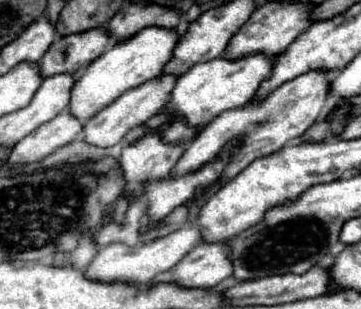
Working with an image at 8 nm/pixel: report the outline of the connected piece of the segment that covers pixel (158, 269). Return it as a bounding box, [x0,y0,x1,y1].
[86,226,202,284]

